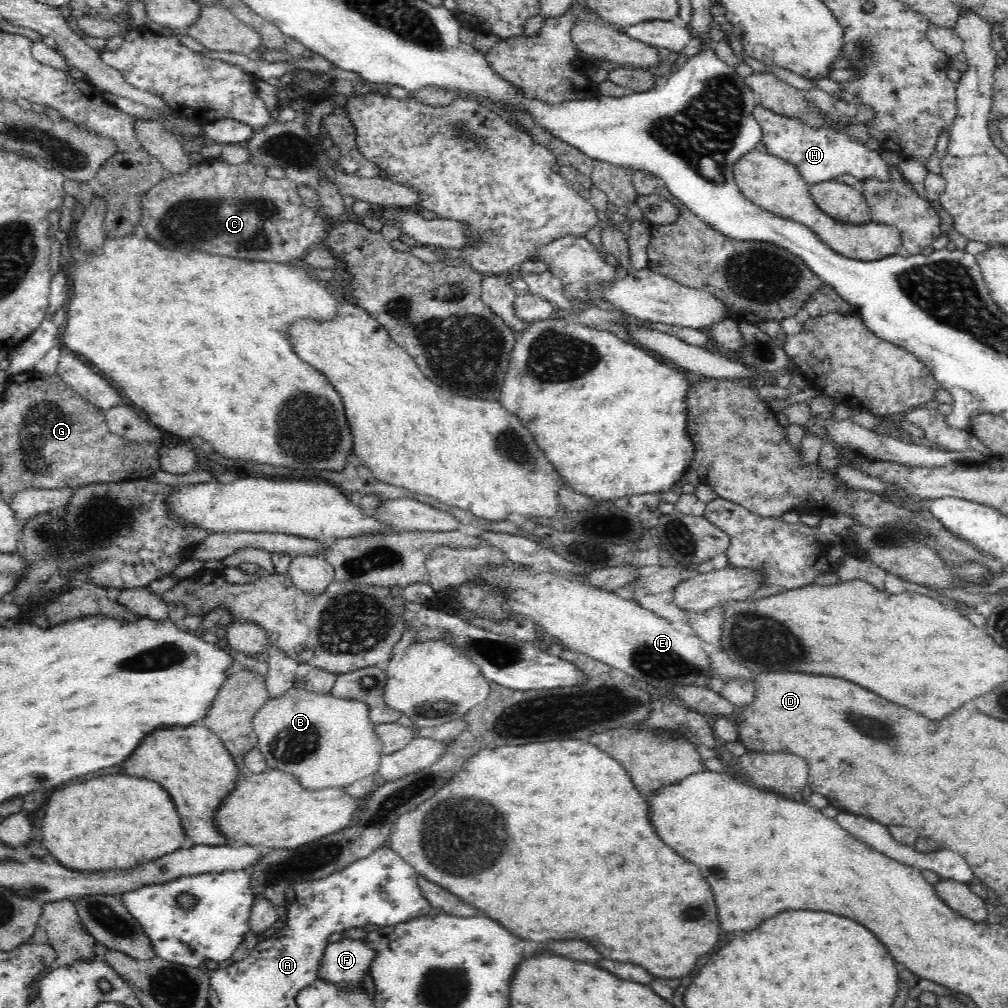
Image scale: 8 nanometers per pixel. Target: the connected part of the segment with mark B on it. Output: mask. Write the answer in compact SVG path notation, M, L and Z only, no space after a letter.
M292 686L277 697L268 699L254 715L252 724L258 735L257 747L262 751L267 766L294 773L307 789L330 787L337 790L378 773L380 768L382 737L378 735L376 725L370 719L370 705L366 701Z

